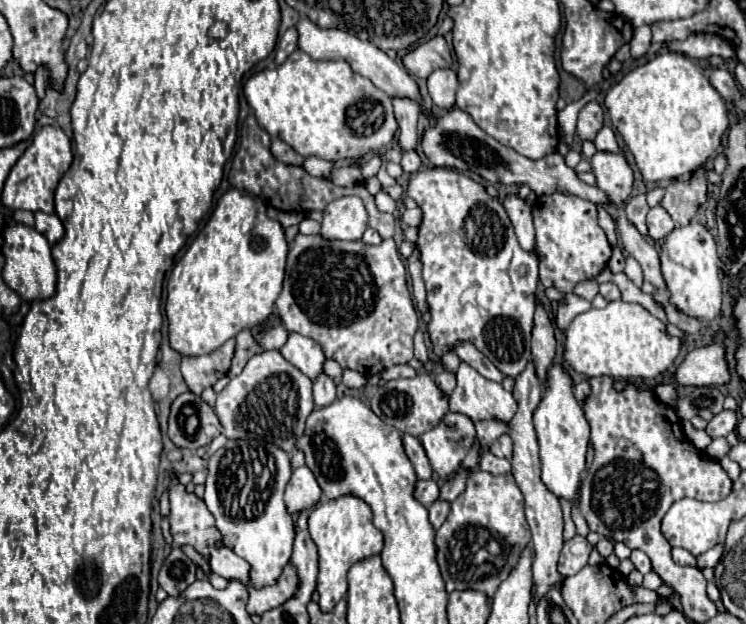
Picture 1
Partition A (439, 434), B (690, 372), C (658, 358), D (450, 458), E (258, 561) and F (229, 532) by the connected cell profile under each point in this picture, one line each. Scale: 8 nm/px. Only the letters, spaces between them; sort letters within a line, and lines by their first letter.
A D
B
C
E F

